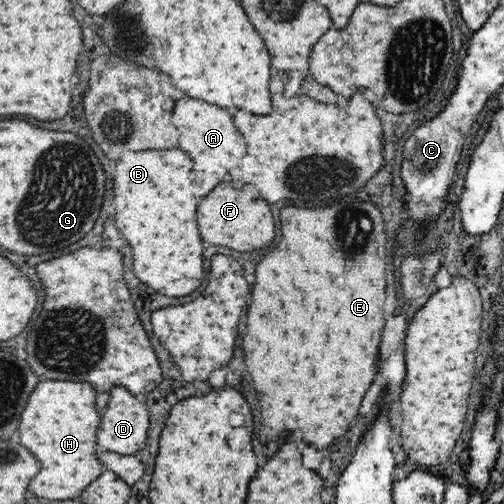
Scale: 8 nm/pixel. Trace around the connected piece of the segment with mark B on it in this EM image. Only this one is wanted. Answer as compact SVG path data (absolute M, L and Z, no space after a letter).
M162 150L162 152L126 152L118 164L114 174L114 224L120 234L132 246L132 264L134 274L140 282L154 288L166 296L188 296L194 292L204 278L202 272L202 240L196 224L196 206L194 192L184 172L192 170L192 160L182 150Z

